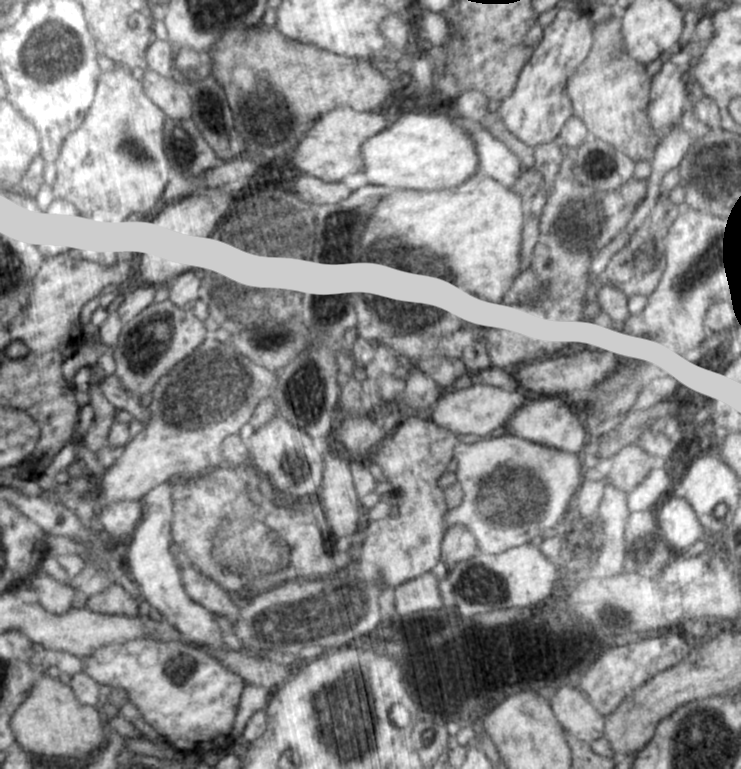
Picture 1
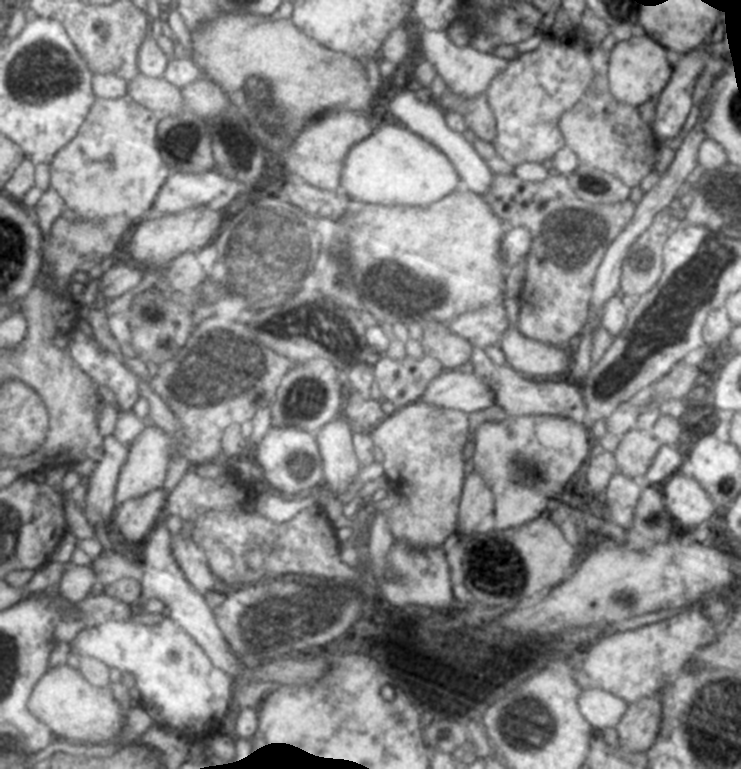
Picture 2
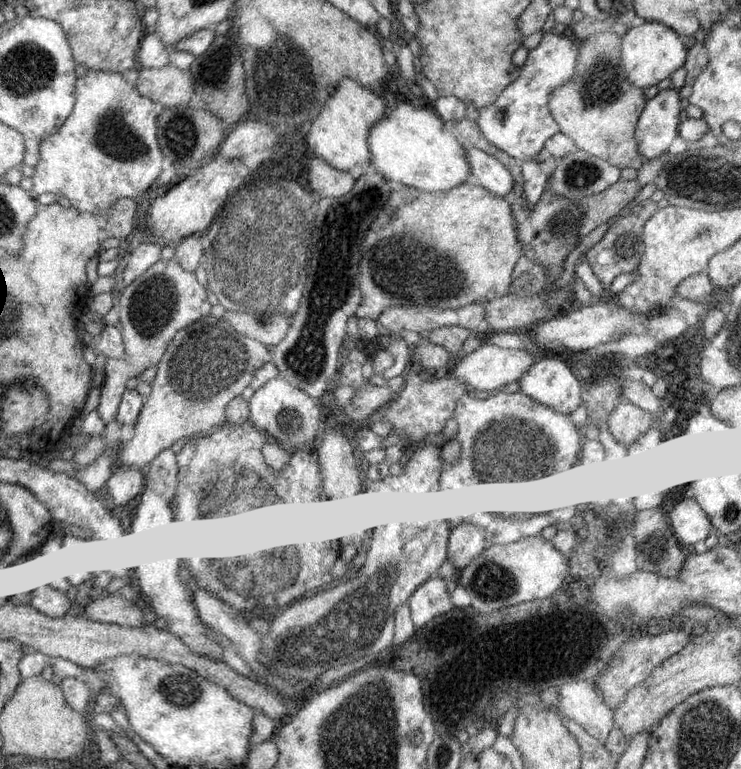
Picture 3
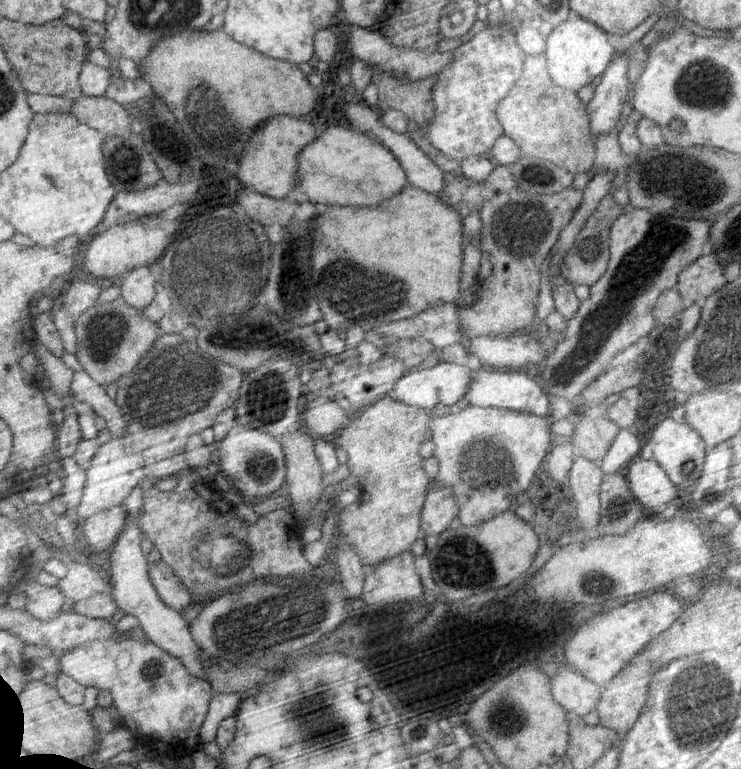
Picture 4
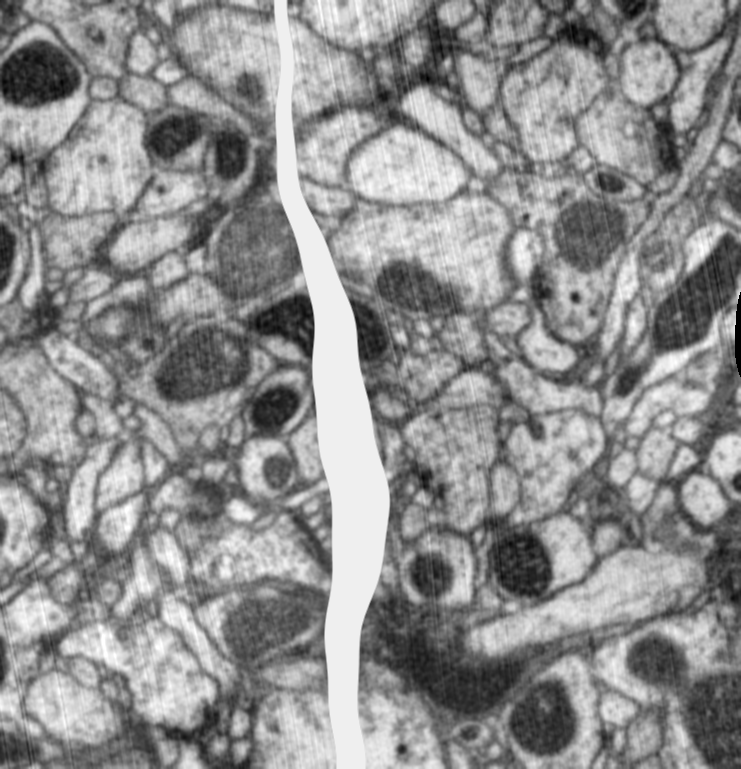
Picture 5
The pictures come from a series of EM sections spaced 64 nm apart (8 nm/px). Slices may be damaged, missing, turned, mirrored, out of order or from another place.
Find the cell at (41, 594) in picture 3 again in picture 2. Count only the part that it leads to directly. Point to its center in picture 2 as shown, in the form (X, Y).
(76, 583)

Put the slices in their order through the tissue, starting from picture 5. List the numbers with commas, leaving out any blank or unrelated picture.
5, 2, 4, 1, 3

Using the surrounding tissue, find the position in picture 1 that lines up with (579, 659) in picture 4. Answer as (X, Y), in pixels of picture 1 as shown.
(589, 687)

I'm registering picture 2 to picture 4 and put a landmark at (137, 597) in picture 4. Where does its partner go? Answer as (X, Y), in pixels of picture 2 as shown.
(166, 581)

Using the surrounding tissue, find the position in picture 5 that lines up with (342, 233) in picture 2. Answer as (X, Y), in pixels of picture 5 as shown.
(356, 232)

